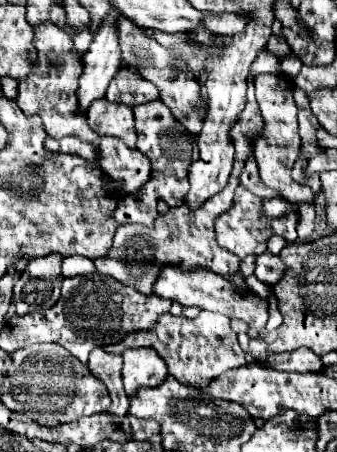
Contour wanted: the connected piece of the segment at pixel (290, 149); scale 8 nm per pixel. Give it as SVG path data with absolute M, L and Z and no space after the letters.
M263 73L253 79L253 85L255 85L255 95L257 95L261 115L265 119L263 131L251 139L251 151L253 151L253 157L257 159L261 181L267 187L275 189L289 203L315 205L313 191L307 185L299 185L291 179L291 169L297 161L299 145L301 145L301 137L297 133L297 107L293 99L293 83L283 73L277 73L277 75Z

